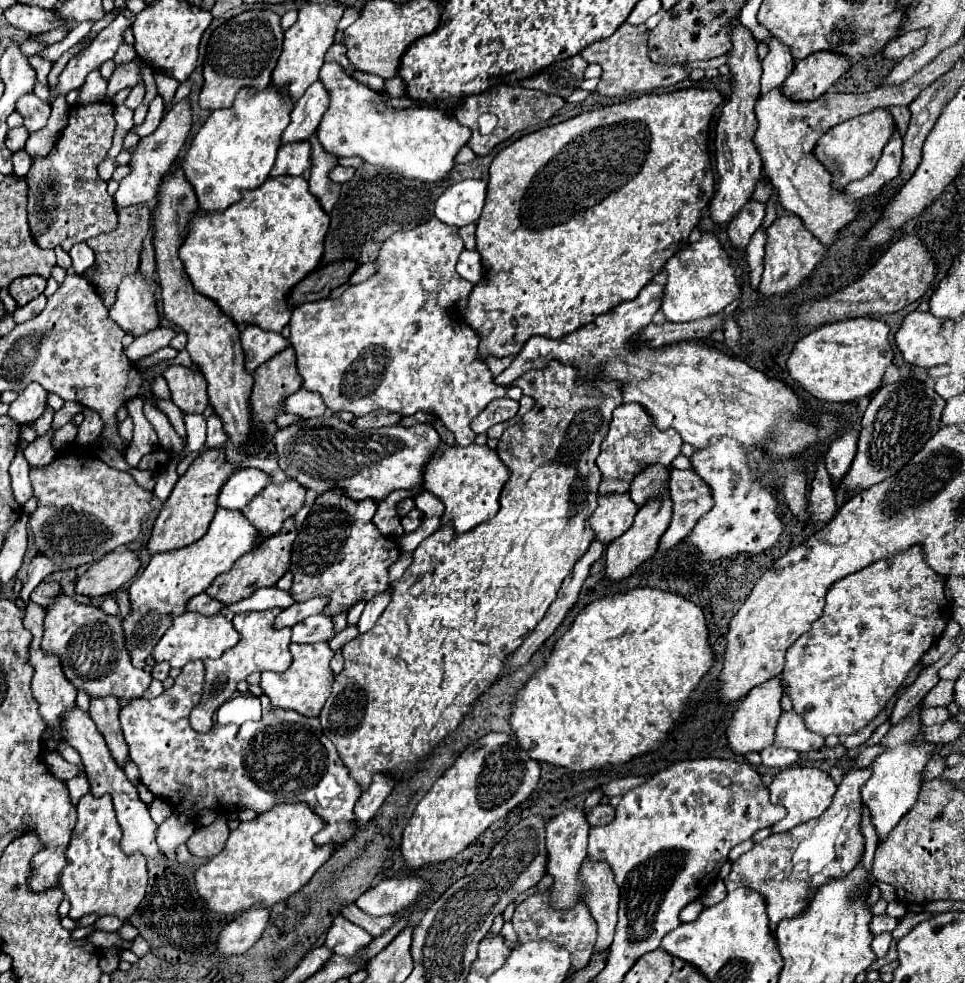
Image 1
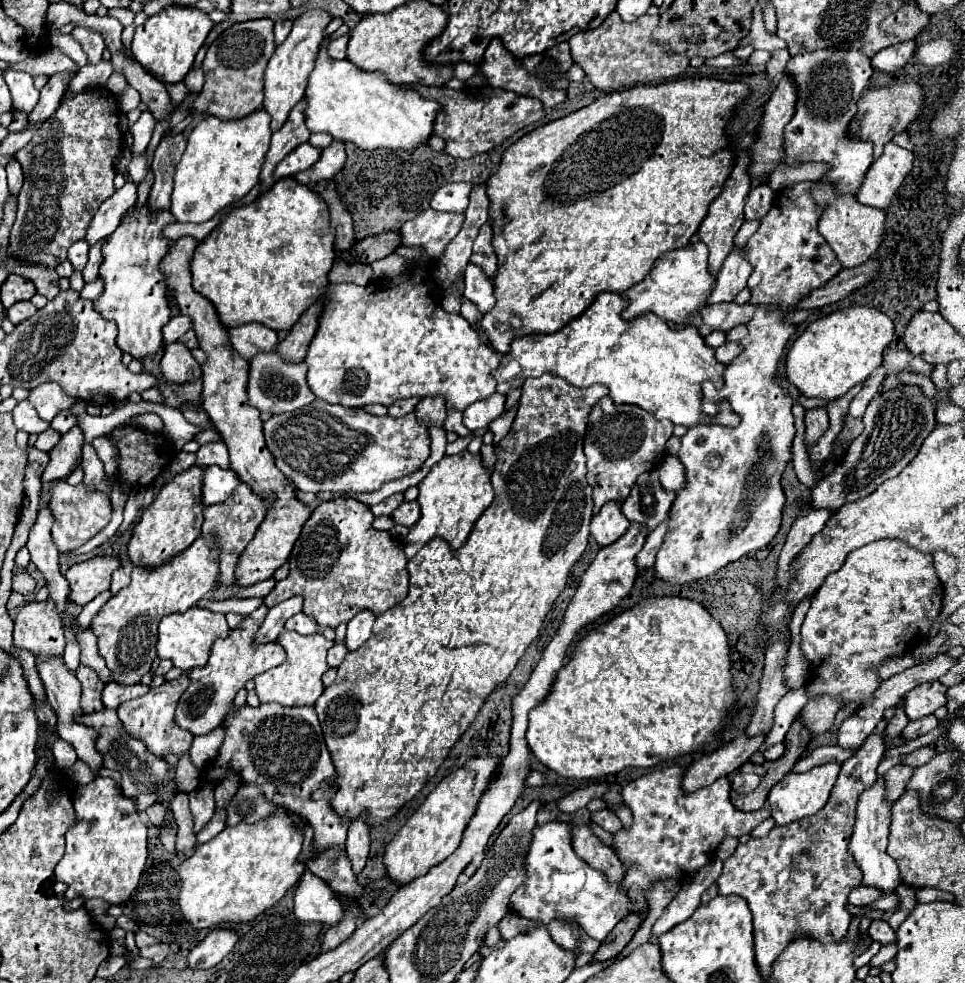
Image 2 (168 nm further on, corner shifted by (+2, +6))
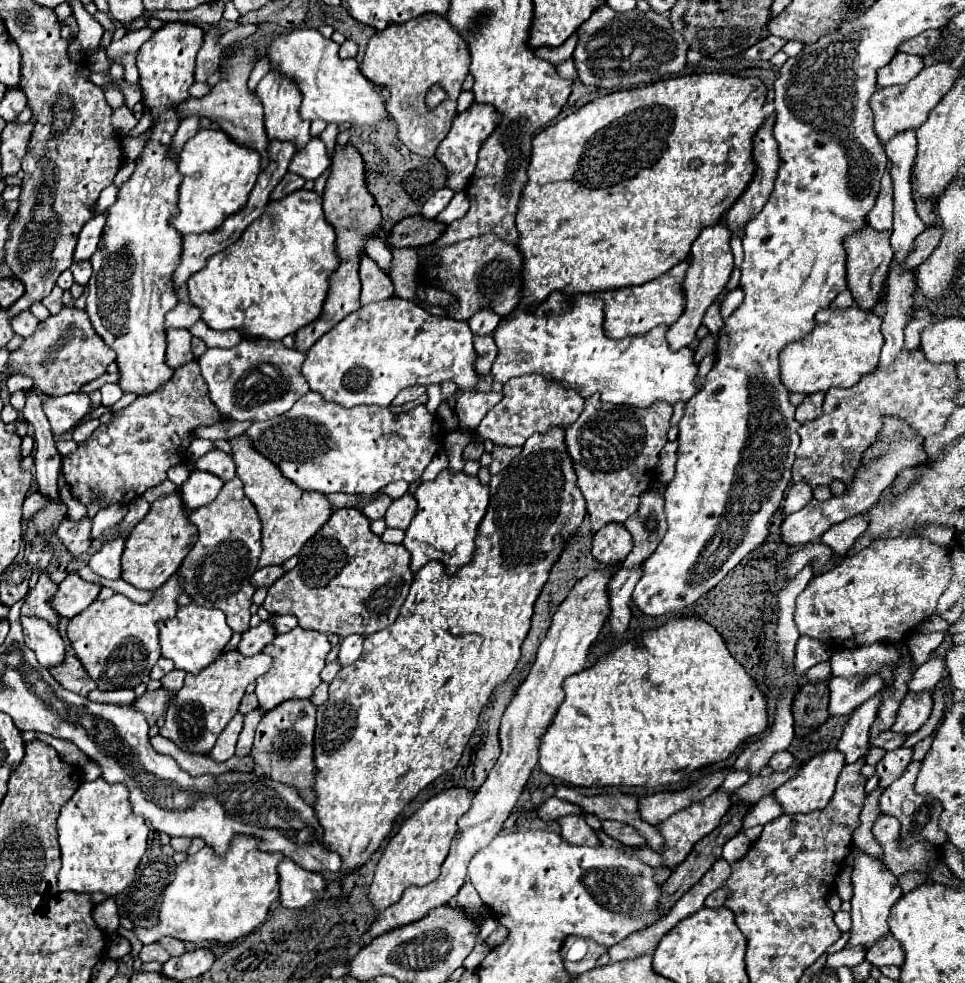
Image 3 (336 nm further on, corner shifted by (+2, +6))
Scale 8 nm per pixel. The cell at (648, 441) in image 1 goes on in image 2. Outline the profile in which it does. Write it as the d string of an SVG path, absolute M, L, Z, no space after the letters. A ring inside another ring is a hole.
M609 396L591 410L587 438L585 438L585 456L587 456L587 474L589 484L593 486L593 512L609 500L623 502L635 484L635 478L651 468L657 468L665 458L665 442L673 436L671 422L659 422L651 418L643 408L631 404L615 404Z

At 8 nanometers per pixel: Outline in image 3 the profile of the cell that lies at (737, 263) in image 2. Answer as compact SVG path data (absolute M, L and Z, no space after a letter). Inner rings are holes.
M717 302L709 306L709 310L707 310L705 318L703 318L703 326L707 326L709 332L713 332L713 334L717 334L717 332L721 330L721 326L723 326L723 318L721 318L721 314L719 314L719 306L717 306Z

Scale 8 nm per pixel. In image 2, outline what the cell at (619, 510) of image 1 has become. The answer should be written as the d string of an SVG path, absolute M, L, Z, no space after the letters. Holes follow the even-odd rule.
M613 500L607 502L607 506L603 506L591 520L591 536L601 548L613 544L619 536L623 536L623 532L627 532L627 528L629 520L621 512L621 504Z

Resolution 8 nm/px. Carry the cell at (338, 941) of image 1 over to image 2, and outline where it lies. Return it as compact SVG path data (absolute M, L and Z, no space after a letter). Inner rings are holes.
M305 870L299 886L295 888L295 916L303 922L309 918L319 920L325 926L337 926L343 918L343 906L335 900L333 890L319 876Z

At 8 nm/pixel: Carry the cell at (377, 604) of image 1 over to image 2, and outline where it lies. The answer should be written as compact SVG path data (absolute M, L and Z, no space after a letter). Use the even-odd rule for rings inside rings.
M361 610L349 624L347 624L347 636L345 644L347 650L357 650L367 638L371 636L371 628L375 622L375 614L371 610Z

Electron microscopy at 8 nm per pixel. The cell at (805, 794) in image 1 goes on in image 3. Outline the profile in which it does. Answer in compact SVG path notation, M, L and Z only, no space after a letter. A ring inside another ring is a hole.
M827 750L821 752L817 756L813 756L811 760L807 760L801 770L789 778L783 786L779 786L773 794L775 798L781 802L785 814L799 814L799 812L813 812L813 810L823 810L835 790L835 782L839 778L839 772L843 768L843 754L839 754L839 750Z

